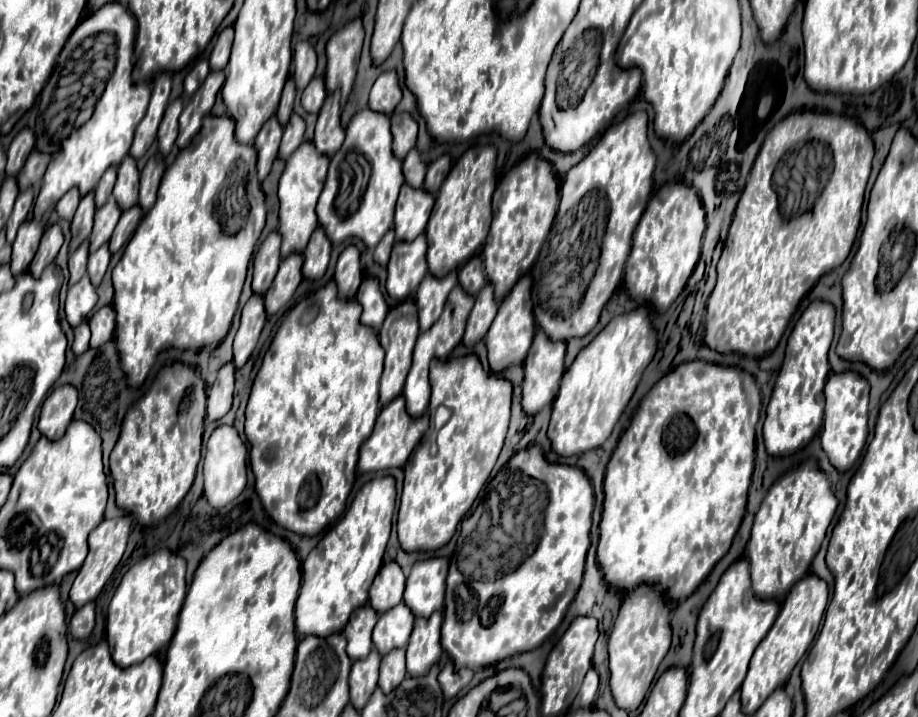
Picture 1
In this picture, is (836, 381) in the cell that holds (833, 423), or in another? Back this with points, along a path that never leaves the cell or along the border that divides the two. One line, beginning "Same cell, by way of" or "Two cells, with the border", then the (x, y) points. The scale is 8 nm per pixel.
Same cell, by way of (830, 402)

